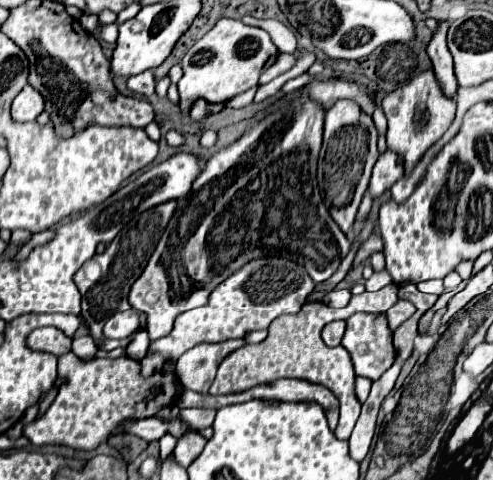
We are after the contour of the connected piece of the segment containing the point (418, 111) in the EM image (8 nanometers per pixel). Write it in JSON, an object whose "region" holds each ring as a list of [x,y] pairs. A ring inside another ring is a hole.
{"region":[[[425,71],[419,77],[413,77],[405,87],[395,89],[393,93],[385,95],[383,99],[383,111],[389,123],[387,129],[387,147],[389,151],[403,155],[405,175],[413,171],[413,167],[419,163],[419,159],[425,155],[425,151],[441,139],[441,135],[449,129],[449,125],[455,119],[455,101],[447,99],[443,91],[439,91],[439,83],[433,75],[433,71]]]}

